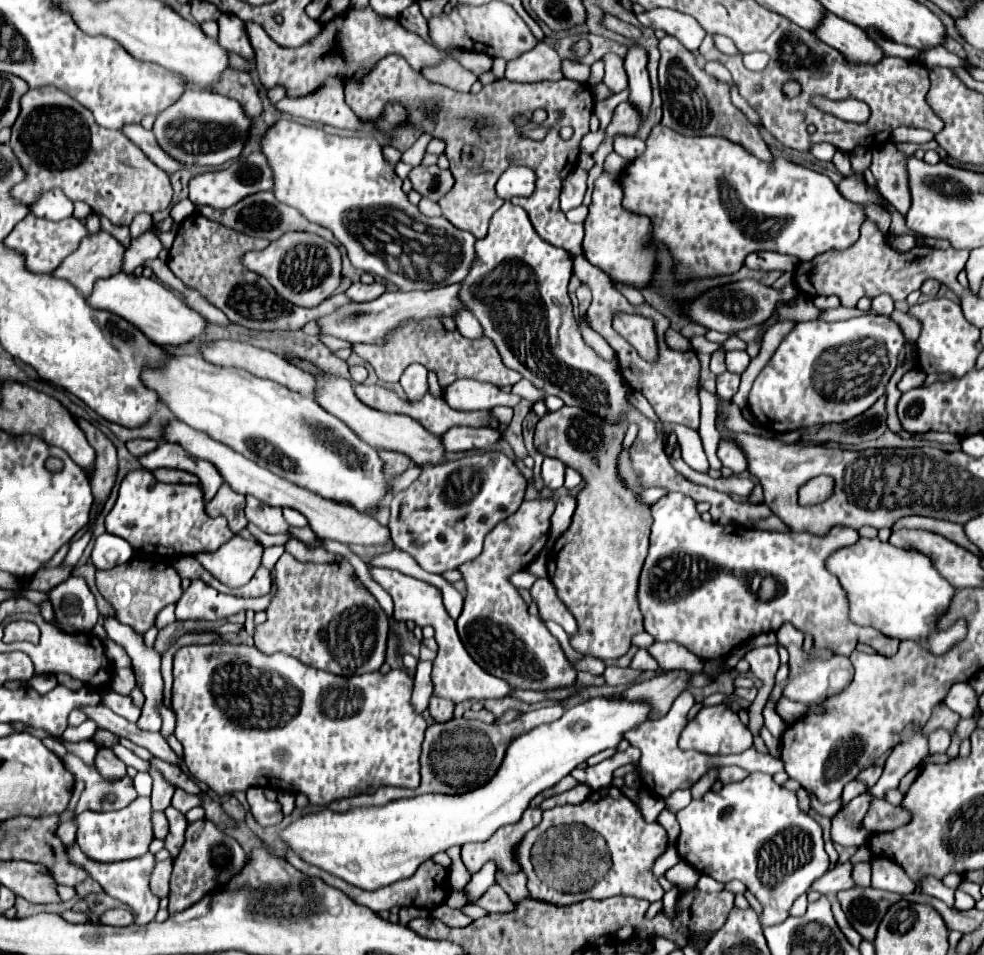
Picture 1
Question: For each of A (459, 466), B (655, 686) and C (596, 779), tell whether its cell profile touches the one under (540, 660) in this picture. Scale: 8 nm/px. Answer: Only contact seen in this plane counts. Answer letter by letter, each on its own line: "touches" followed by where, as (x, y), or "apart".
A: touches (487, 533)
B: apart
C: apart

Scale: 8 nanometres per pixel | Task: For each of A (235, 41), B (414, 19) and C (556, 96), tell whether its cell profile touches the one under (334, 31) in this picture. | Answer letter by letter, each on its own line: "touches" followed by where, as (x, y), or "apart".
A: touches (248, 39)
B: touches (410, 30)
C: touches (386, 56)

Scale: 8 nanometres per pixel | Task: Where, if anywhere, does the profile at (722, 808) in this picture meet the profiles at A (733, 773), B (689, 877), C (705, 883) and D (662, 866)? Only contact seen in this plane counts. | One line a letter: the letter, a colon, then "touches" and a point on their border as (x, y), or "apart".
A: touches (736, 781)
B: touches (691, 865)
C: touches (713, 878)
D: touches (677, 851)

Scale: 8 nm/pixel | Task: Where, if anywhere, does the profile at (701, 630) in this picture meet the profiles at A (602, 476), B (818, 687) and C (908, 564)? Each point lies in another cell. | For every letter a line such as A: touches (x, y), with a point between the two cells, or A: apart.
A: touches (641, 569)
B: touches (794, 626)
C: touches (857, 623)

